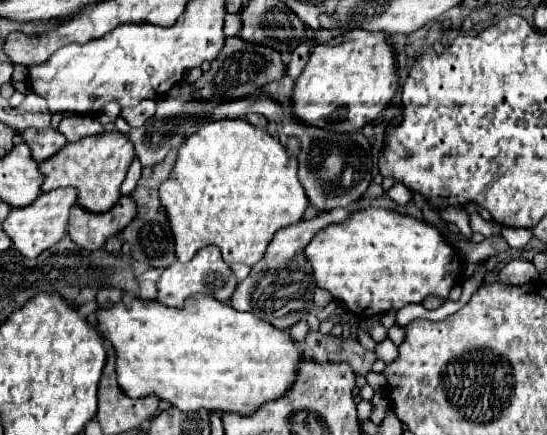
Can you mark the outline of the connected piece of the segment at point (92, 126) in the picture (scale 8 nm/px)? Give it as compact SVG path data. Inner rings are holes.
M76 115L76 117L64 117L60 121L60 133L68 139L68 141L80 141L84 137L90 135L100 135L104 133L102 123L92 117L92 115Z

